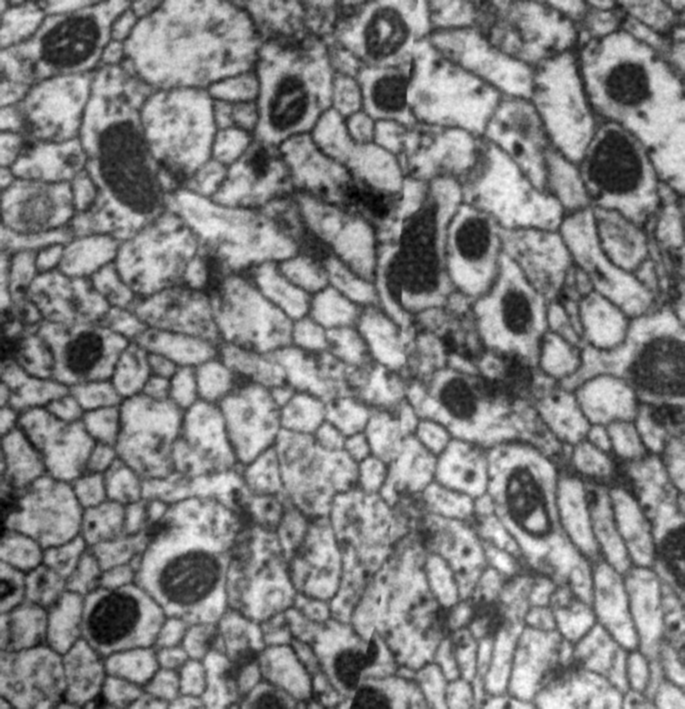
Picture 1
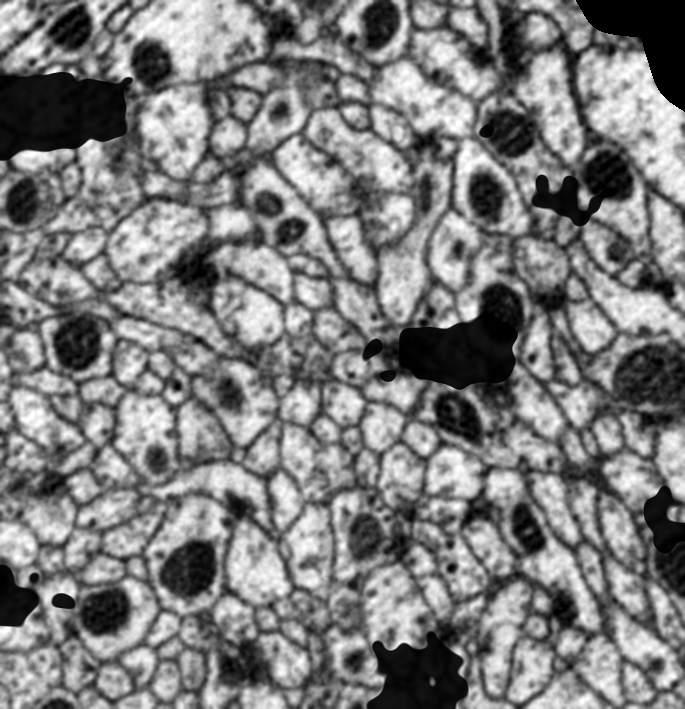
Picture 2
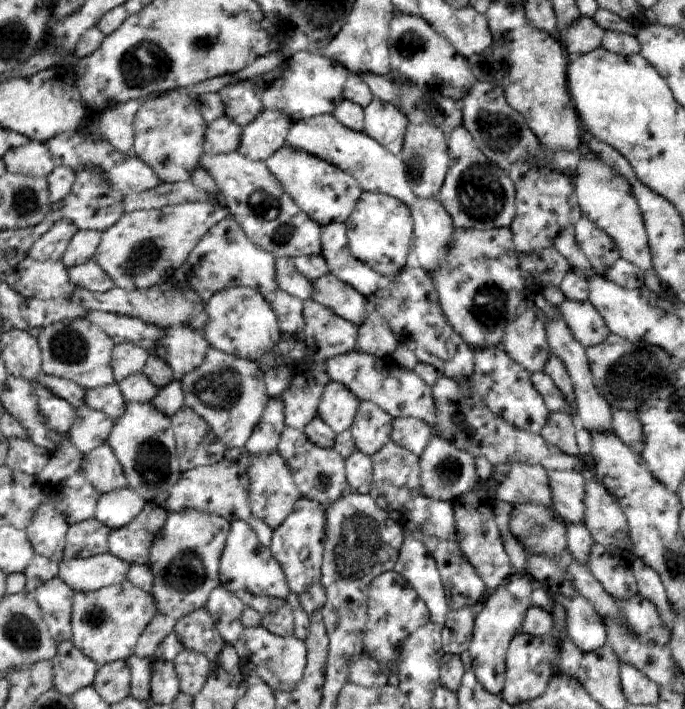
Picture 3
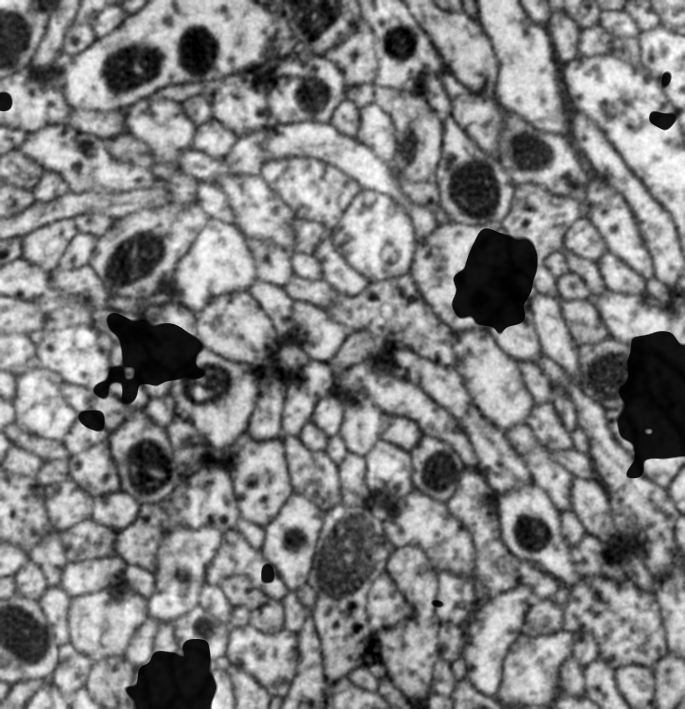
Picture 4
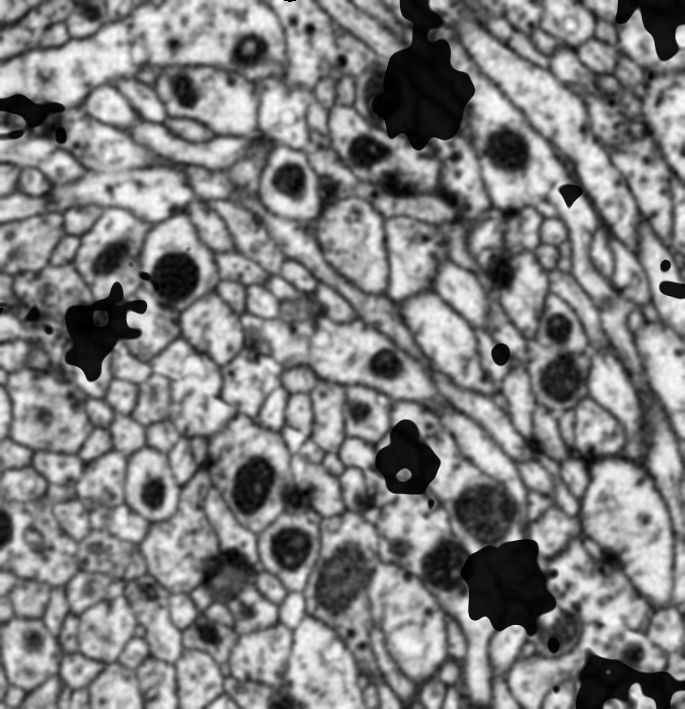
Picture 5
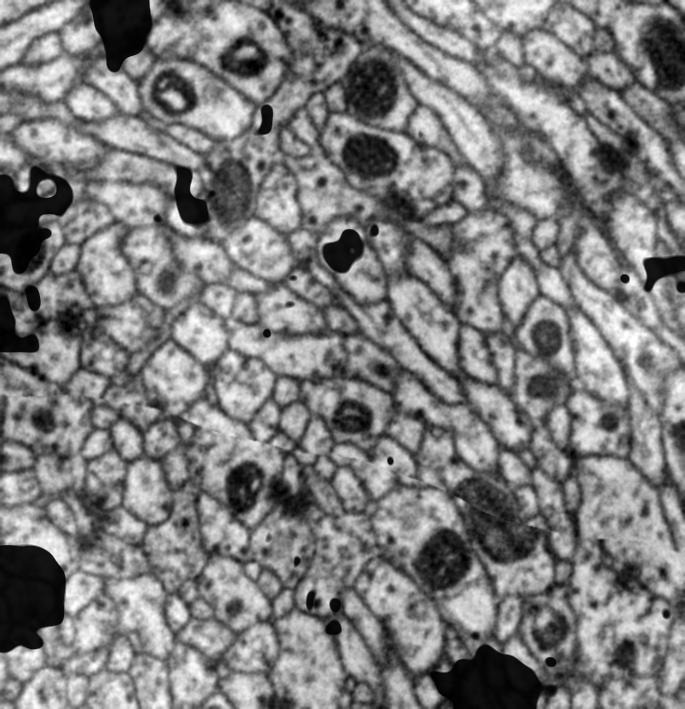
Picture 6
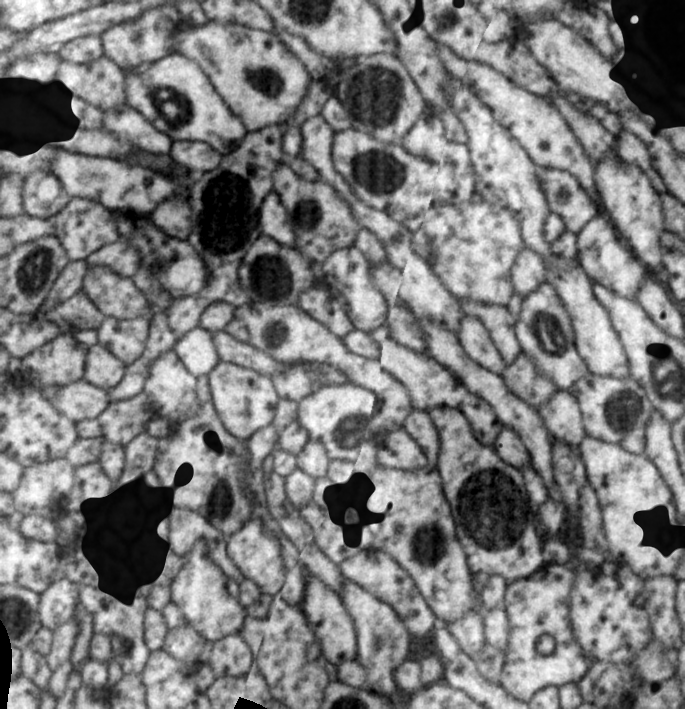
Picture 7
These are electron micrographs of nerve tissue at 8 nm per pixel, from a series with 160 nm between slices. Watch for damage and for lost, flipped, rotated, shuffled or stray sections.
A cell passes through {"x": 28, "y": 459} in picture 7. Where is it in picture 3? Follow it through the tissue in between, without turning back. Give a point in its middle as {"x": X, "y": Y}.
{"x": 61, "y": 416}

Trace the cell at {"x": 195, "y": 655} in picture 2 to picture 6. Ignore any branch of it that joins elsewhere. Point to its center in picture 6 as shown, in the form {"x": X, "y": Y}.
{"x": 193, "y": 680}

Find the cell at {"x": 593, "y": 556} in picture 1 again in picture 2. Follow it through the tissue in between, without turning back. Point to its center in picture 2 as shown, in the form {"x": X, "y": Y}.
{"x": 550, "y": 491}

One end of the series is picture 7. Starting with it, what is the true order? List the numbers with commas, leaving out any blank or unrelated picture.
7, 6, 5, 4, 3, 2, 1

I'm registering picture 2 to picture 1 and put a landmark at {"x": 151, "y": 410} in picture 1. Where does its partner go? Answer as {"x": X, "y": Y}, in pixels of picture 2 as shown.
{"x": 152, "y": 400}

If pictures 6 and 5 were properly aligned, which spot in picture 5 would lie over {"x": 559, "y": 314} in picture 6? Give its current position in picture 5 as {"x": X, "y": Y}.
{"x": 559, "y": 311}

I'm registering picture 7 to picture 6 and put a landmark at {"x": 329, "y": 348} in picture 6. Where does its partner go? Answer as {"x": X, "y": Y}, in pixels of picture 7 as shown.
{"x": 337, "y": 362}

